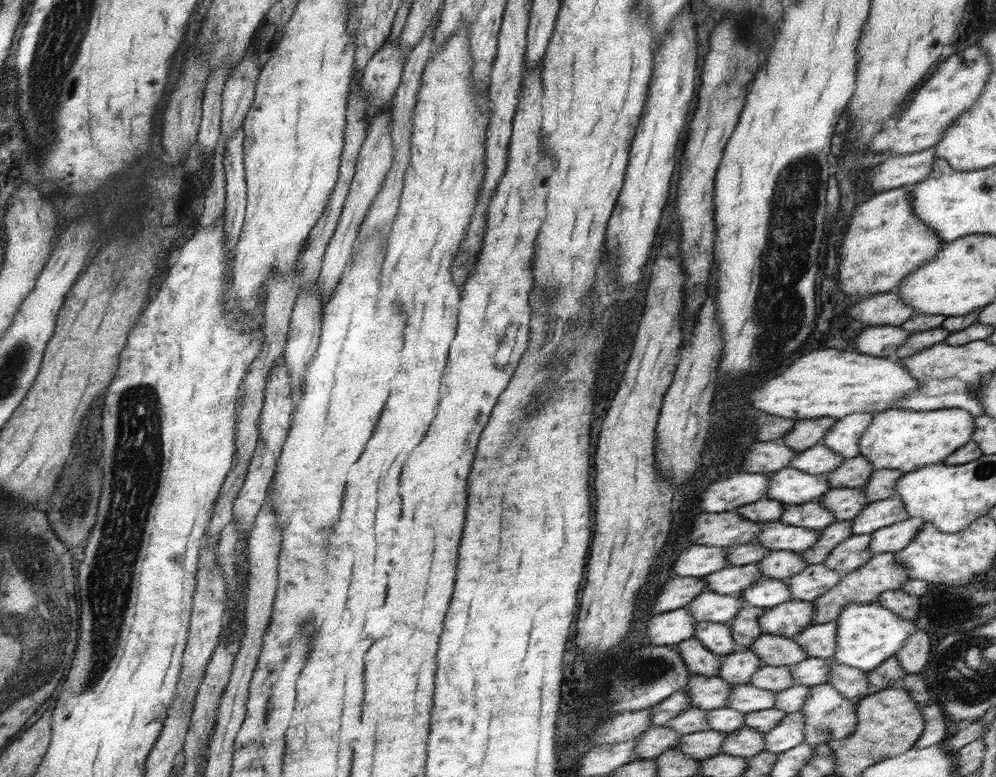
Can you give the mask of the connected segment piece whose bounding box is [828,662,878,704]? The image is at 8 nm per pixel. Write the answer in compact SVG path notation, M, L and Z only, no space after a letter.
M837 662L831 665L828 684L854 704L878 692L868 681L867 672Z

